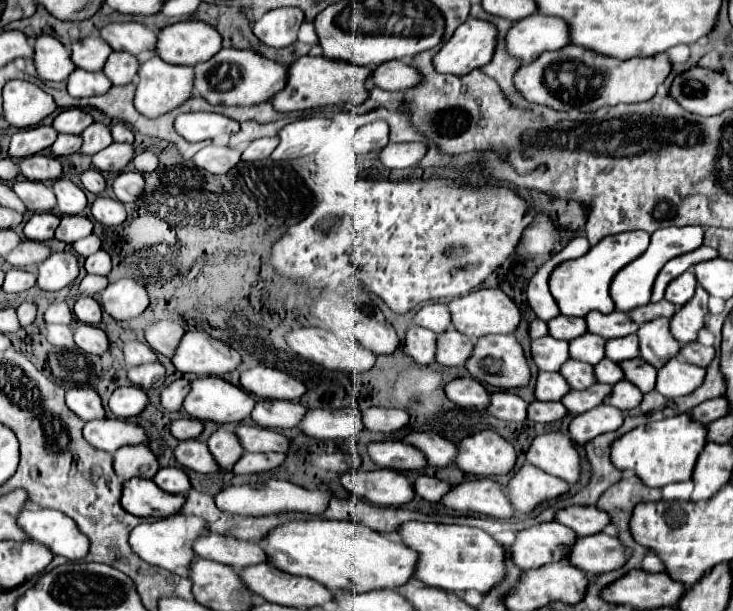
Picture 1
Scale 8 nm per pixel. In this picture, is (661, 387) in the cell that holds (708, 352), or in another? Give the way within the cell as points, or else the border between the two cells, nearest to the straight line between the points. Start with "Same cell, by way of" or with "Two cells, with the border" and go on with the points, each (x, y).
Two cells, with the border (678, 356), (681, 360), (687, 361), (688, 363), (693, 363), (698, 367), (705, 368)

